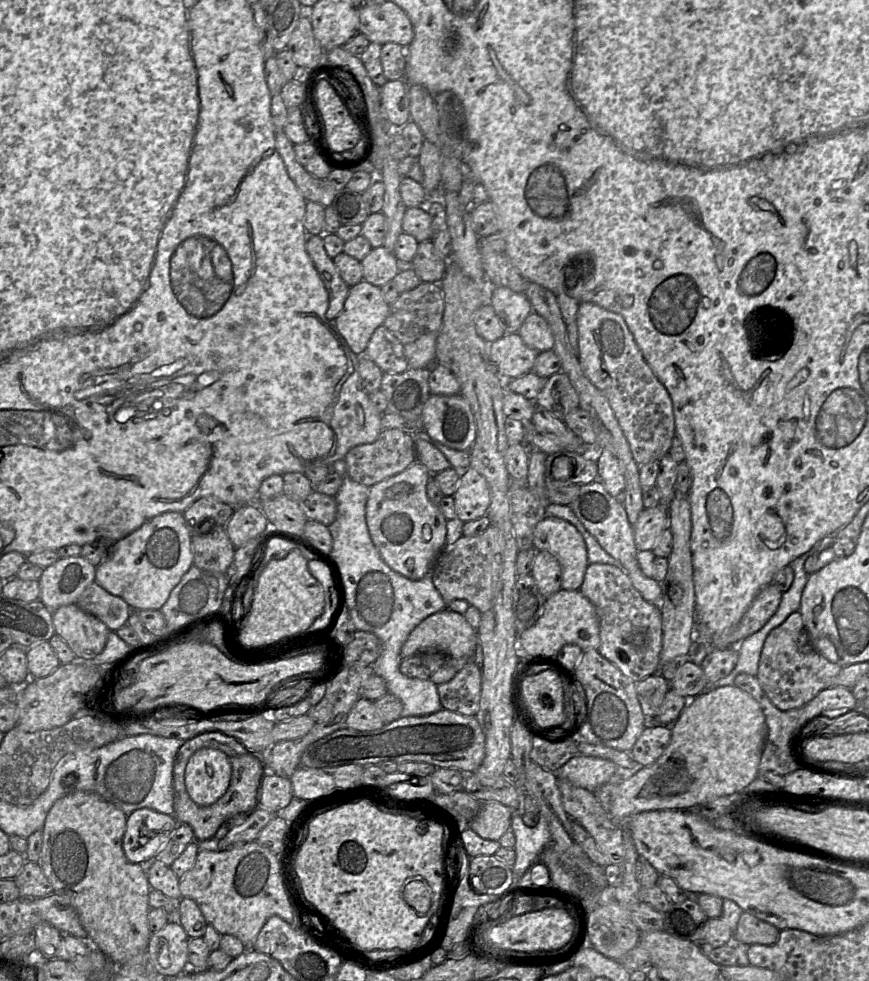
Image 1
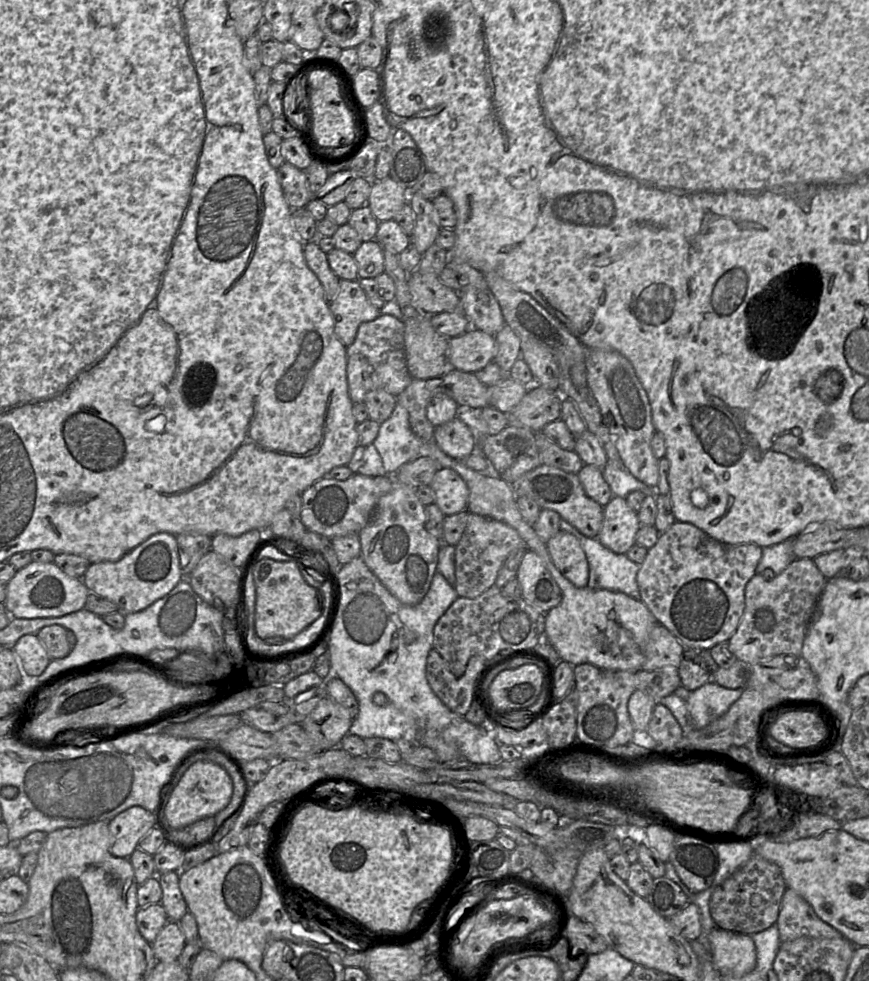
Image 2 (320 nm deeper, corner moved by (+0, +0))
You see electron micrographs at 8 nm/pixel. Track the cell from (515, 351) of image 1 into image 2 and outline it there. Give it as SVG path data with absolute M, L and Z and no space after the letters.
M470 327L459 336L449 339L447 349L448 365L462 372L475 373L496 355L495 336Z

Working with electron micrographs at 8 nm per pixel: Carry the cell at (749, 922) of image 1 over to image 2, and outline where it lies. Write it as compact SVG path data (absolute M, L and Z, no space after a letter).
M759 855L752 857L714 890L709 903L711 916L723 930L752 935L777 922L787 886L778 865Z

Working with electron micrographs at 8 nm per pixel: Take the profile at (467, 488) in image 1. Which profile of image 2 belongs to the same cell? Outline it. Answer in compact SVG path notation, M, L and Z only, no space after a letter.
M439 469L430 487L435 492L435 504L445 516L467 509L469 488L463 478L453 469Z

